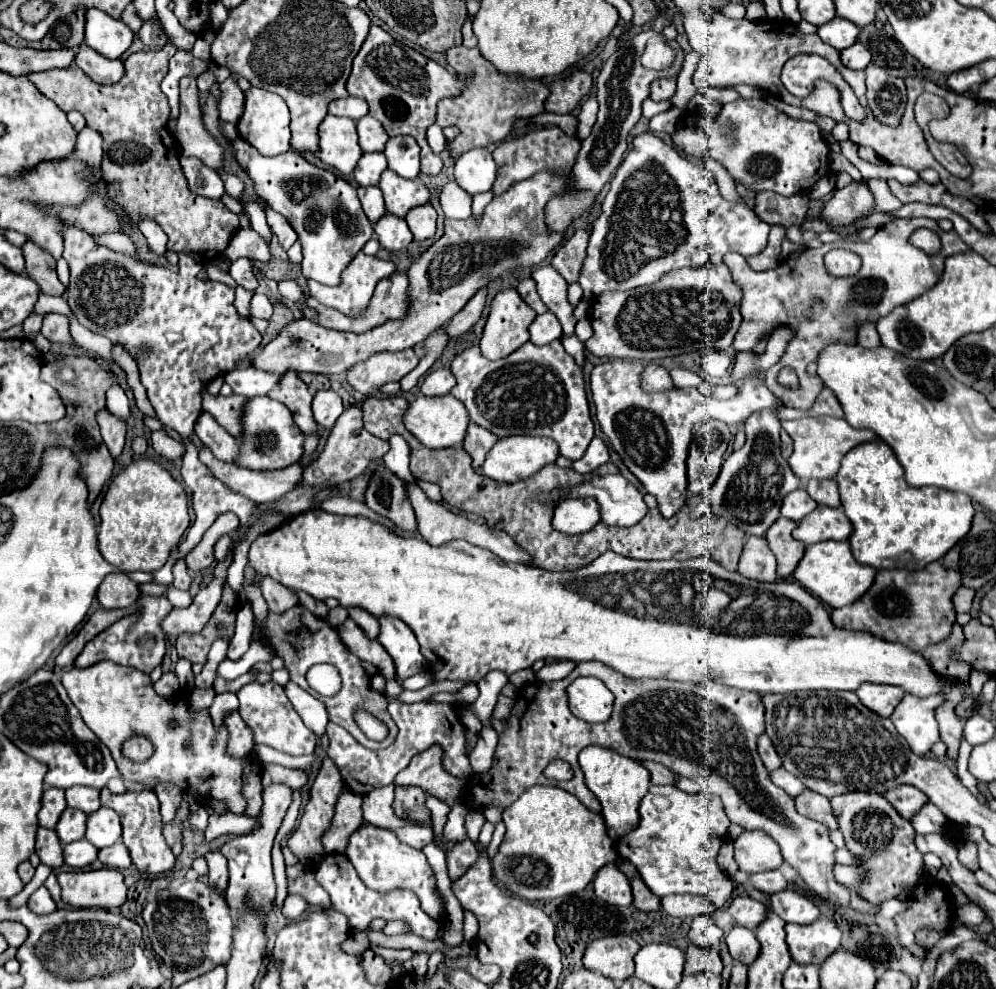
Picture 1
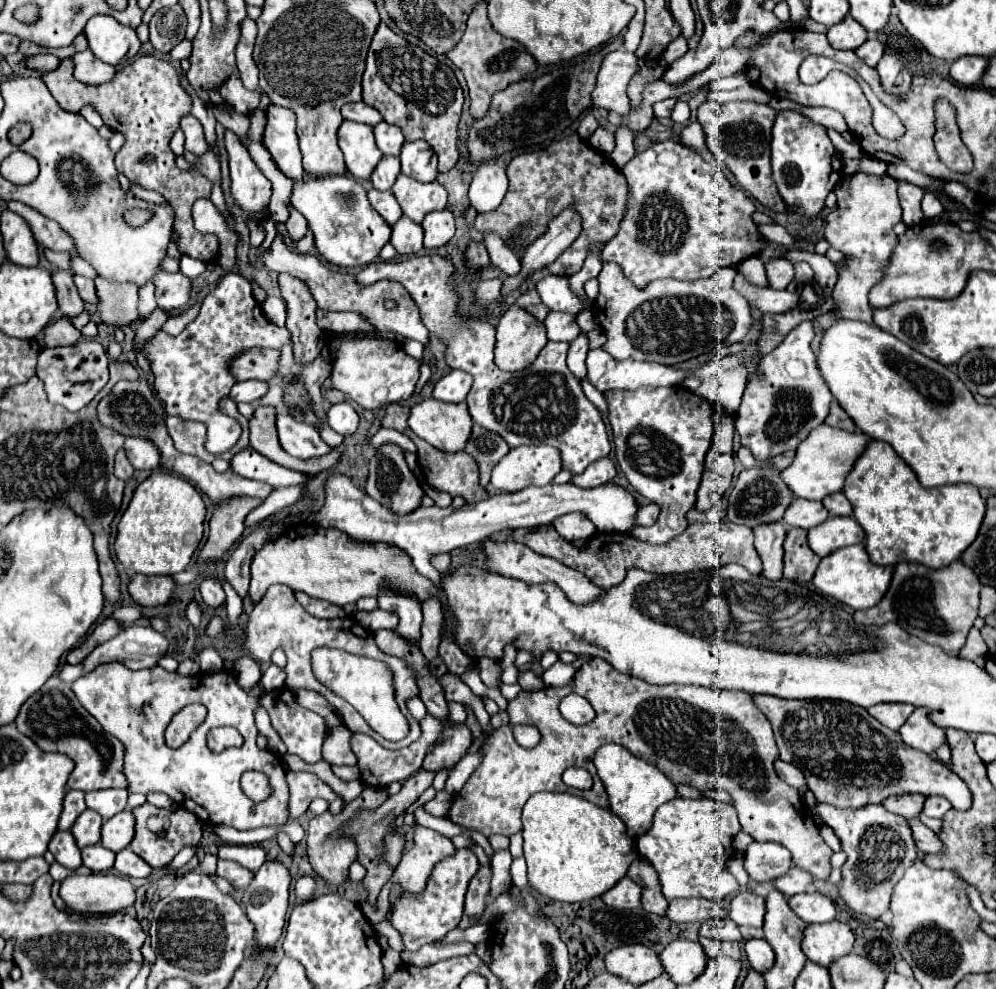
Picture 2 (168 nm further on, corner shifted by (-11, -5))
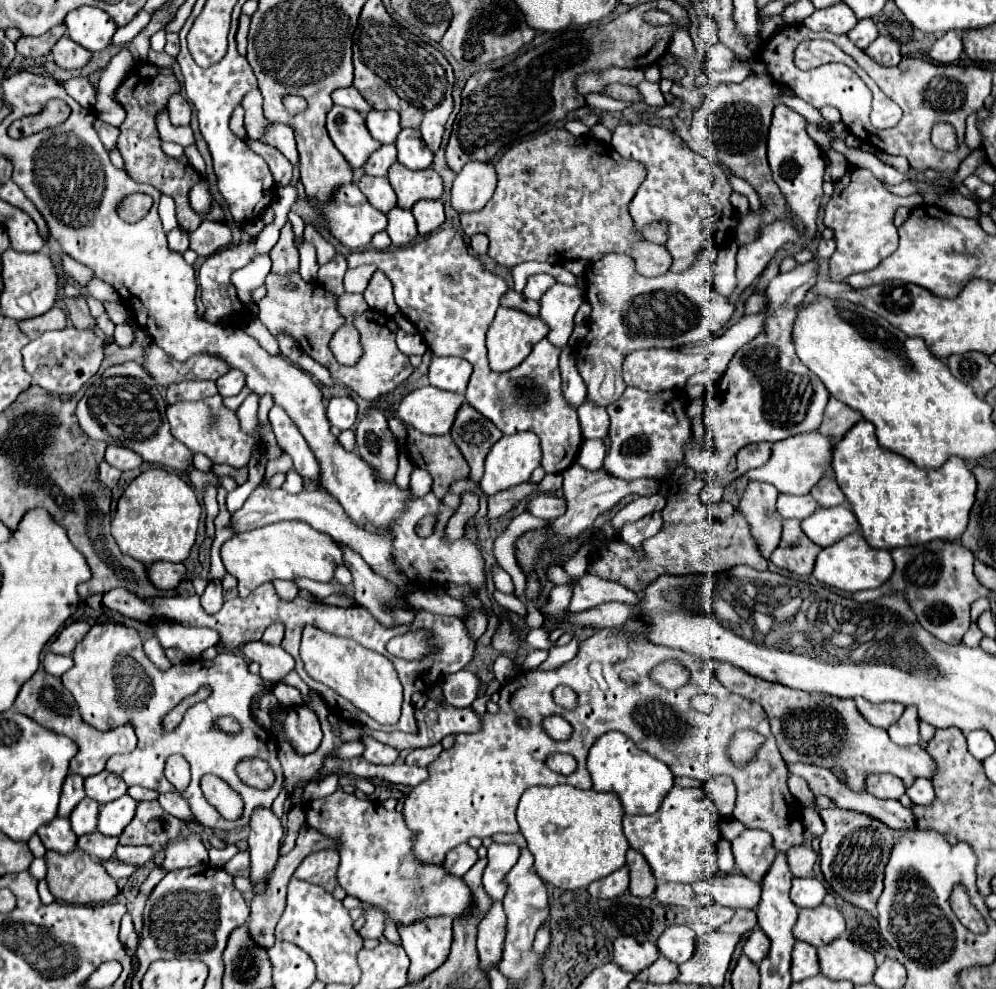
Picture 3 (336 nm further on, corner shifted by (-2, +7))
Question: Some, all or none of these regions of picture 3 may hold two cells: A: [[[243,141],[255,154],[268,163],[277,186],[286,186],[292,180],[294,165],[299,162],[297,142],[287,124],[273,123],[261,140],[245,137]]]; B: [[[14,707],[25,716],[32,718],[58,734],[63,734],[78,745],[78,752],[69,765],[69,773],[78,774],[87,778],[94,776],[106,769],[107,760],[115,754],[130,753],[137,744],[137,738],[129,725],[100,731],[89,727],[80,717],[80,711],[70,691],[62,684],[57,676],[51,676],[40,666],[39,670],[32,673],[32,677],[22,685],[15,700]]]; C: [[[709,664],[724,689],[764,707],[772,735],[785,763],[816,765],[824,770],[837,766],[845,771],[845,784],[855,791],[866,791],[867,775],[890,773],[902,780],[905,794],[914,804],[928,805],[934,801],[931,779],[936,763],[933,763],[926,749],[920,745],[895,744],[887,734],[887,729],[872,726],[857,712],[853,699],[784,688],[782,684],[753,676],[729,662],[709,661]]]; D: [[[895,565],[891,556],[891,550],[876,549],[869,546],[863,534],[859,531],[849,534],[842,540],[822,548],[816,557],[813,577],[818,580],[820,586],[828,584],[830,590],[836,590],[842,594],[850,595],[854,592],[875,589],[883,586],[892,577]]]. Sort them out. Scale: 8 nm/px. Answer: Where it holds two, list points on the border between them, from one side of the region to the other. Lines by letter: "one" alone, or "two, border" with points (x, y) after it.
A: two, border (260, 140), (273, 145), (293, 165)
B: one
C: two, border (930, 779), (927, 776), (918, 776), (907, 789)
D: one

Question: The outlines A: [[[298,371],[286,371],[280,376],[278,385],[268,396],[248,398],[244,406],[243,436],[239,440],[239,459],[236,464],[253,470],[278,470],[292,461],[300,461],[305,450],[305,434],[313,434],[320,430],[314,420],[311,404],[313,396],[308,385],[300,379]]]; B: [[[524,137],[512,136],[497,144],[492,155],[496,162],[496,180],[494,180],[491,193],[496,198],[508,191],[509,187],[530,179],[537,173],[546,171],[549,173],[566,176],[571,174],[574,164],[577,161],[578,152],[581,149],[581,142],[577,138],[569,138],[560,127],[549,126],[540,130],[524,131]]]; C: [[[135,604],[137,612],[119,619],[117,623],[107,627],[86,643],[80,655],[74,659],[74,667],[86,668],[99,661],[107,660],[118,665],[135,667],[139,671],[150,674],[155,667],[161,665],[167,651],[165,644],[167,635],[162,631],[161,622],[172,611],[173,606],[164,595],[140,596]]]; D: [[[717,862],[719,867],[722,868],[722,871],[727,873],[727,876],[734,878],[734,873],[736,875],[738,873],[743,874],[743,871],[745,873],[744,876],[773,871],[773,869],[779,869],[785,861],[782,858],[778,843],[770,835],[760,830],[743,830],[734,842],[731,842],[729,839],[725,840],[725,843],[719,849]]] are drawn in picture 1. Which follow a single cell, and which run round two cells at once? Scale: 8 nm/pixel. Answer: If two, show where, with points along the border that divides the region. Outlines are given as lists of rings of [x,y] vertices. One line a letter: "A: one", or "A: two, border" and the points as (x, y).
A: two, border (266, 396), (278, 400), (290, 412), (293, 422), (304, 434)
B: one
C: one
D: two, border (733, 842), (732, 856), (739, 872)

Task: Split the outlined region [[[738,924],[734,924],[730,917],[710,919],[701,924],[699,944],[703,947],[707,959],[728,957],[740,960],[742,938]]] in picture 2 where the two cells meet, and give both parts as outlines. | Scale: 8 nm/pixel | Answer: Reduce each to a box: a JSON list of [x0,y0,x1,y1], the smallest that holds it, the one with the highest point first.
[[699,917,742,942],[699,938,742,960]]

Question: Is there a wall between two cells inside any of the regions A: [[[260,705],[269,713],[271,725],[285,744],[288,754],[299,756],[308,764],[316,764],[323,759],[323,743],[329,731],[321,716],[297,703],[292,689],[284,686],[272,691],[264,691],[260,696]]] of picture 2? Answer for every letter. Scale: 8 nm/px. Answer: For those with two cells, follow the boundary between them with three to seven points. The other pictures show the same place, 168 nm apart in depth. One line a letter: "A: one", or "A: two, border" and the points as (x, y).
A: one

